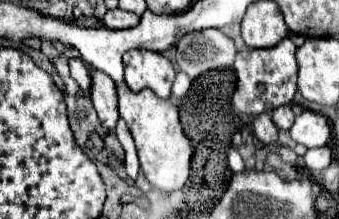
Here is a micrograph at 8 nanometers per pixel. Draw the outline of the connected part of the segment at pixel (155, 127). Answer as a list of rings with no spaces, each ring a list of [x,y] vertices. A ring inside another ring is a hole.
[[[123,81],[115,83],[115,89],[117,89],[117,101],[119,101],[117,103],[119,115],[125,119],[133,135],[137,155],[141,161],[141,171],[145,173],[147,181],[159,191],[181,189],[187,183],[191,173],[189,163],[191,163],[193,147],[181,129],[177,107],[169,99],[159,99],[149,89],[133,93]]]

